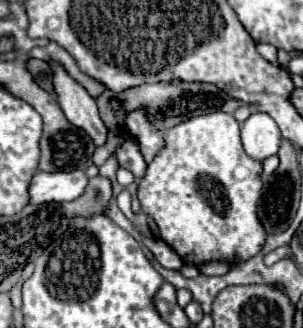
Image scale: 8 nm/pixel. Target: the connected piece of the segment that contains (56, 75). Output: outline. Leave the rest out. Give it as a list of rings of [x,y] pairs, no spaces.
[[[49,60],[49,64],[53,70],[53,90],[57,94],[57,100],[63,108],[67,120],[73,126],[85,130],[93,138],[95,146],[105,144],[107,128],[99,118],[97,102],[87,94],[87,90],[77,80],[73,80],[67,74],[67,70],[59,62]]]

